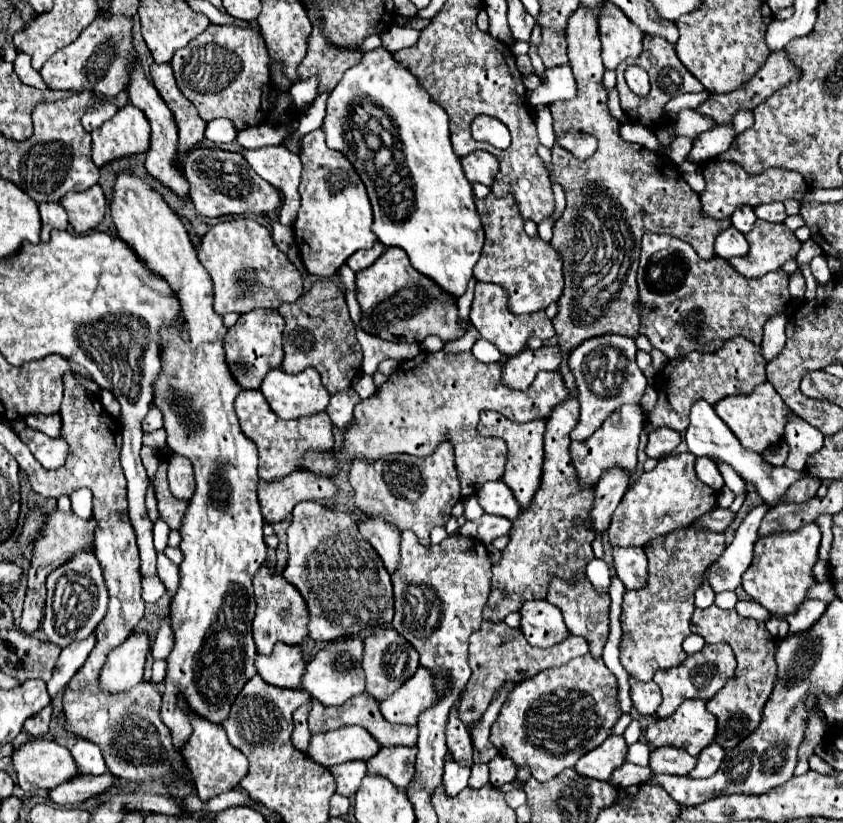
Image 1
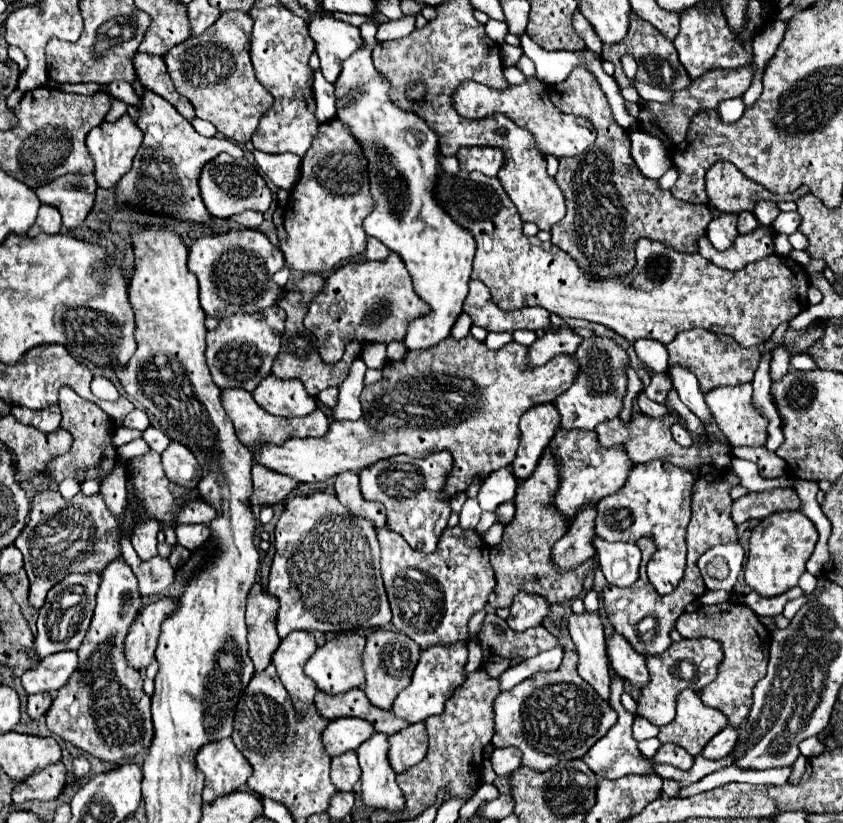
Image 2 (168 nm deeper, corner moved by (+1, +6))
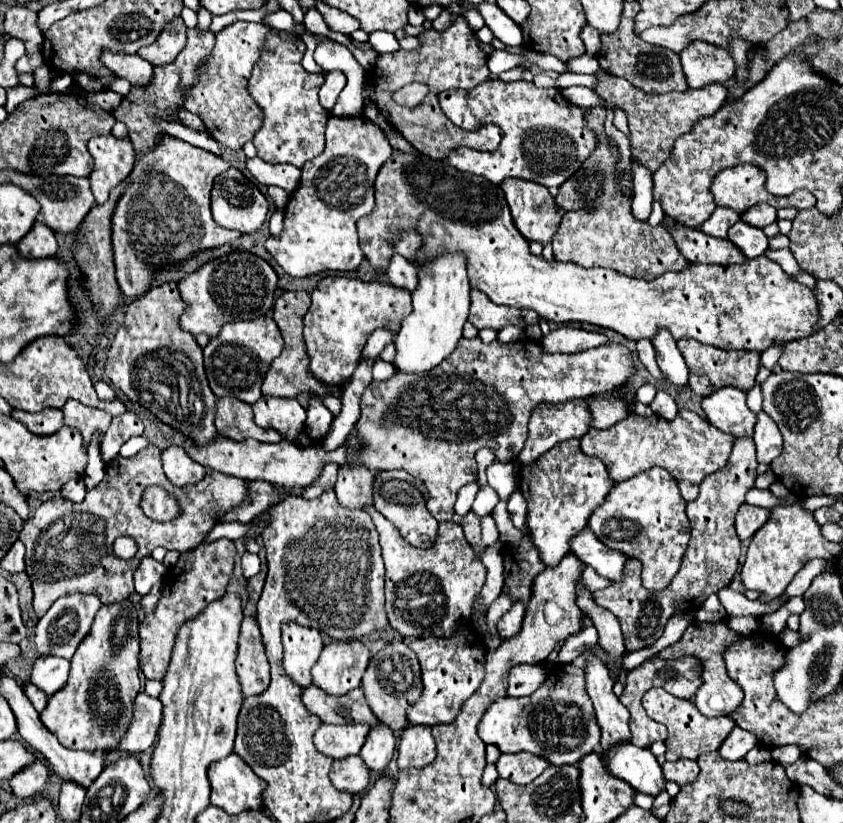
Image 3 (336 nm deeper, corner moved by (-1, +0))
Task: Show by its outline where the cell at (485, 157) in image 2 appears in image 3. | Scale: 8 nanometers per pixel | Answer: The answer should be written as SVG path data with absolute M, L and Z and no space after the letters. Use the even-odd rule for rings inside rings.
M487 80L471 90L443 92L439 102L449 120L459 128L479 128L491 122L503 130L505 136L493 152L455 148L447 156L457 170L479 174L495 184L501 184L505 178L521 178L539 182L545 188L559 188L597 146L597 134L585 124L587 110L569 104L557 88L537 88L525 80Z

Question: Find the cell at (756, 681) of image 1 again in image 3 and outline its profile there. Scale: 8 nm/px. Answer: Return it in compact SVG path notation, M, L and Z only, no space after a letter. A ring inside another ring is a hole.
M723 620L717 624L689 624L679 642L675 642L673 646L659 652L659 656L665 660L695 656L701 662L701 666L703 666L699 672L701 686L693 696L693 704L701 710L703 716L709 716L709 718L711 716L729 716L743 700L743 690L739 686L735 686L735 682L727 676L725 662L723 662L723 648L729 646L731 642L735 642L737 638L739 638L739 634L731 632Z

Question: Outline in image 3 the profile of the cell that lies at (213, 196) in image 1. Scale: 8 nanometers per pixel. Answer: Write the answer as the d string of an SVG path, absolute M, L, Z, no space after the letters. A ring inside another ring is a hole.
M229 168L225 174L221 174L211 190L211 210L213 210L213 220L229 230L239 230L241 234L253 234L257 232L267 216L269 204L265 196L253 186L237 168Z

